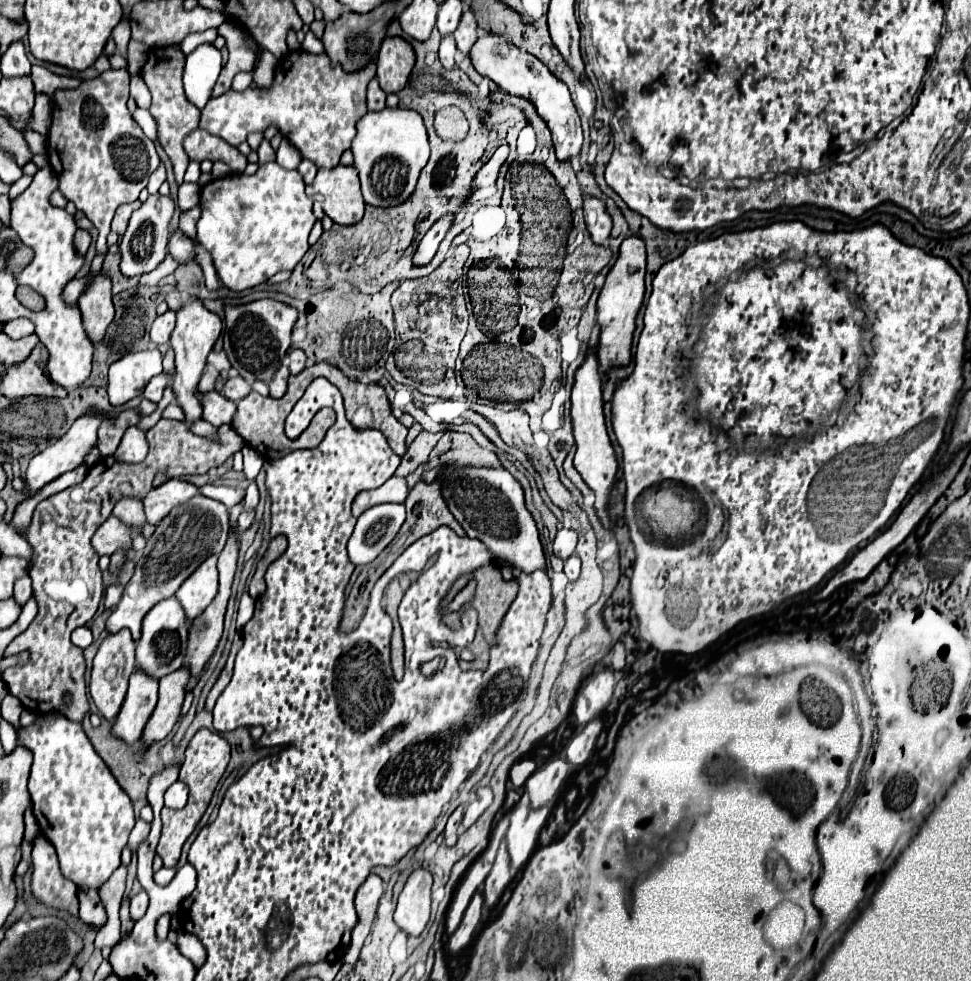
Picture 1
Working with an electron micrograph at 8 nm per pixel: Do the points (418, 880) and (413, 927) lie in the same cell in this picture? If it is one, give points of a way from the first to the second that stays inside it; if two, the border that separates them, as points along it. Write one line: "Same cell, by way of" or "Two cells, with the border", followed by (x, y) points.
Same cell, by way of (413, 904)

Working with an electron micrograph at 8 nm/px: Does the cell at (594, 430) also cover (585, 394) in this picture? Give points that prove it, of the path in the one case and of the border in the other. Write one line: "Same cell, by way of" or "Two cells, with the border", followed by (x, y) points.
Same cell, by way of (587, 412)

